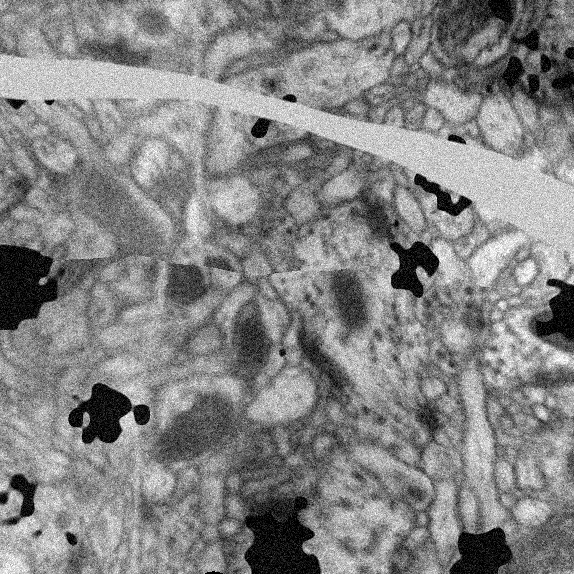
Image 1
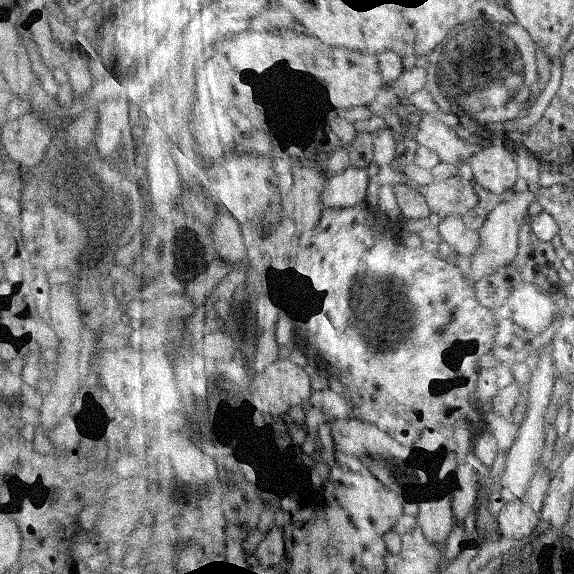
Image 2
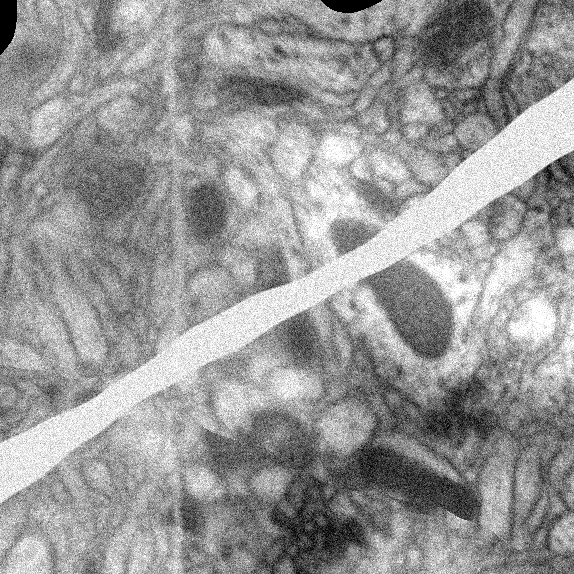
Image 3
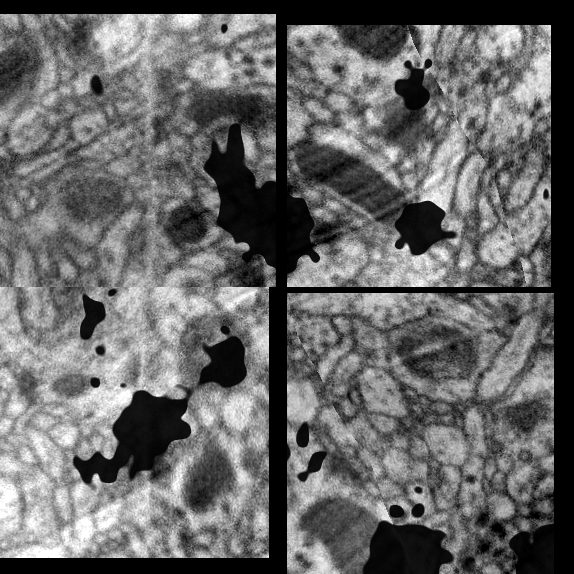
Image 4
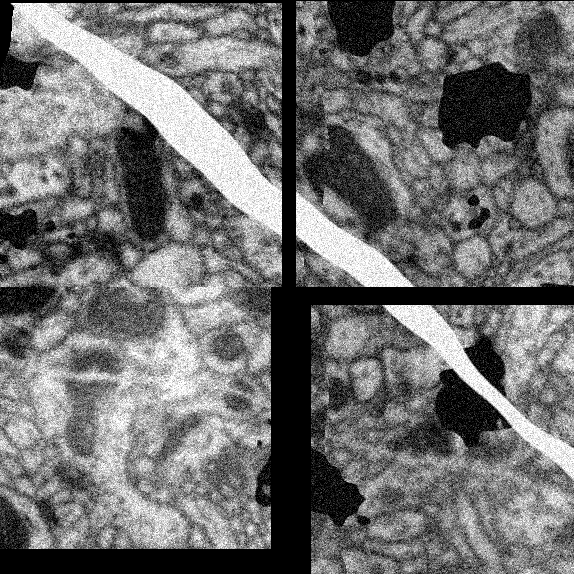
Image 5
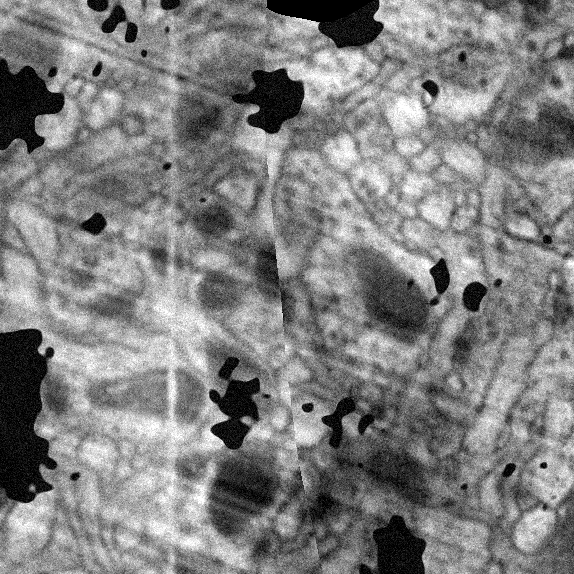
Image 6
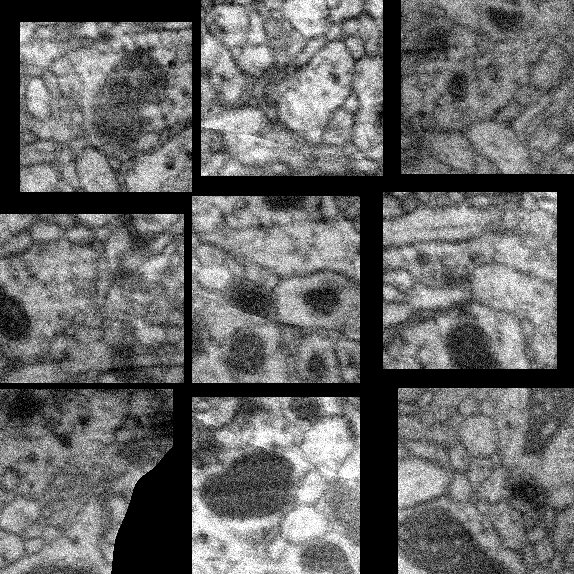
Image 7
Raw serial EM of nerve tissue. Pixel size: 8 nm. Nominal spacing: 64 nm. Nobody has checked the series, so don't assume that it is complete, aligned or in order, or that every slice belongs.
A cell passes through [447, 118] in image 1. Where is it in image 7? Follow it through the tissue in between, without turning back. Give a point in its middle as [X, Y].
[306, 13]

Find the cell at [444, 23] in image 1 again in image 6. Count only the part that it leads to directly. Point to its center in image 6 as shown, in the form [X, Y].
[463, 83]

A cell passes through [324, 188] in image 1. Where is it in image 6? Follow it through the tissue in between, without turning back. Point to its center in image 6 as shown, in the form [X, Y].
[339, 150]

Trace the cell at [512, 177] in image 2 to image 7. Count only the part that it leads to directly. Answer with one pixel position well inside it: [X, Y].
[95, 177]

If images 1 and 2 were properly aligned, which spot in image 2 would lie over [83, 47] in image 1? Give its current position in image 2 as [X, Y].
[57, 50]

